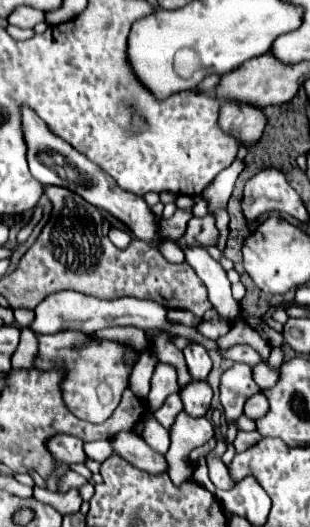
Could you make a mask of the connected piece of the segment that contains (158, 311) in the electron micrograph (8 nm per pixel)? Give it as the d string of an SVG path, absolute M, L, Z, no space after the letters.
M59 291L49 295L45 301L41 301L35 309L35 319L29 325L29 329L33 329L35 333L43 335L43 333L57 333L57 331L83 331L85 335L91 335L99 329L105 327L139 327L143 331L147 329L165 329L169 335L181 335L187 339L193 339L195 343L203 345L207 351L215 349L215 341L205 339L203 335L199 335L193 327L185 327L179 323L169 323L165 317L165 307L161 307L159 303L153 301L141 301L141 299L133 299L133 297L123 297L123 299L113 299L113 301L103 301L97 297L89 297L77 291Z

